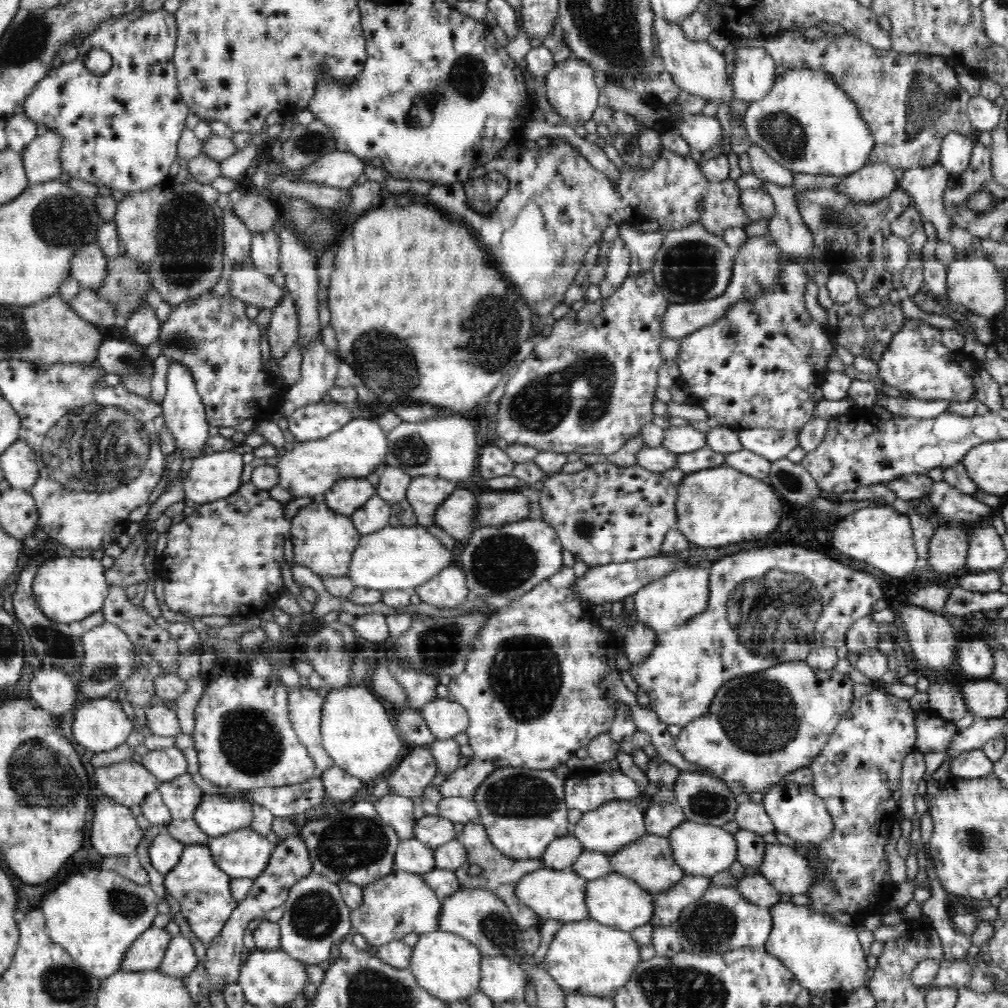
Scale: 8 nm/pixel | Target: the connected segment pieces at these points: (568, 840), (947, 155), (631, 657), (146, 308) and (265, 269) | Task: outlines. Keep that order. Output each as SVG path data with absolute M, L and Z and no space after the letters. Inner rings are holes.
M568 833L552 839L542 853L541 859L548 870L572 869L572 863L576 862L582 851L582 843L576 835Z
M947 134L942 140L939 163L946 167L950 175L964 172L970 168L974 145L974 140L964 134Z
M636 621L628 630L624 637L625 644L623 651L625 652L628 663L642 663L651 654L656 646L657 634L654 633L652 627Z
M148 304L141 305L132 313L124 325L130 341L144 348L158 342L162 323L158 320L156 311Z
M274 230L253 235L250 260L262 274L273 276L280 270L278 247L278 237Z

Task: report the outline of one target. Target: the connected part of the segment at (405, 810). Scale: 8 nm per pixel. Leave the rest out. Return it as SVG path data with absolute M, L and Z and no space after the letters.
M388 794L378 798L373 806L385 825L396 831L401 840L414 837L414 804L410 798Z

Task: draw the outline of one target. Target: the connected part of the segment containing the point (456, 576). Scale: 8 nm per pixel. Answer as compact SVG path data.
M458 563L444 567L415 591L422 602L438 608L456 608L467 600L469 593L465 572Z

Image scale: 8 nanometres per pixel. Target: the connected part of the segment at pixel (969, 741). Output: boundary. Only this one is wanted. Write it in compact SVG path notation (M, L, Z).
M994 717L987 719L976 718L975 721L964 731L954 736L948 752L947 760L956 760L960 754L976 749L983 749L984 744L1001 735L1005 735L1007 724L1006 717Z

